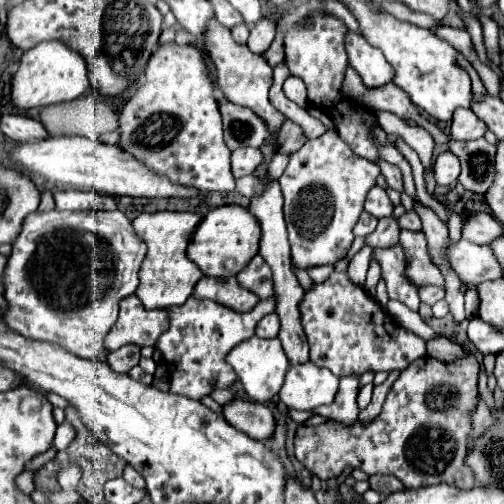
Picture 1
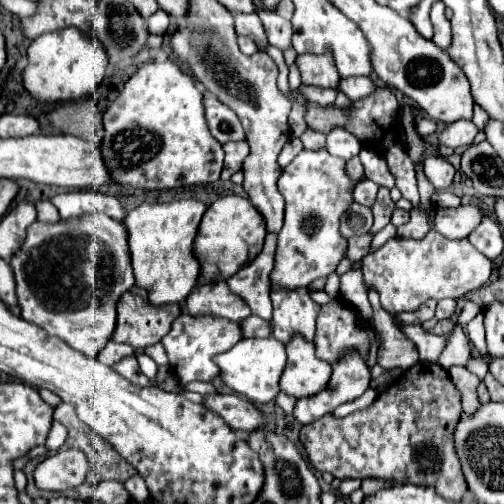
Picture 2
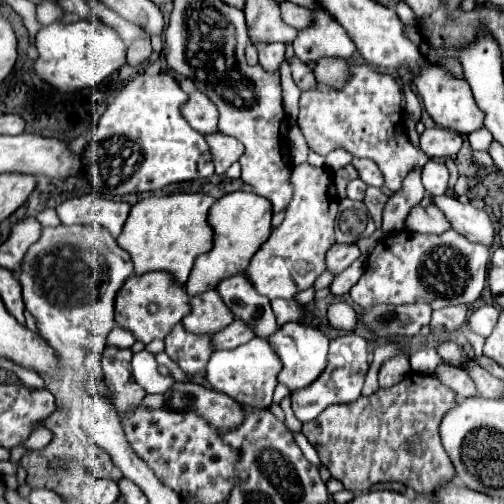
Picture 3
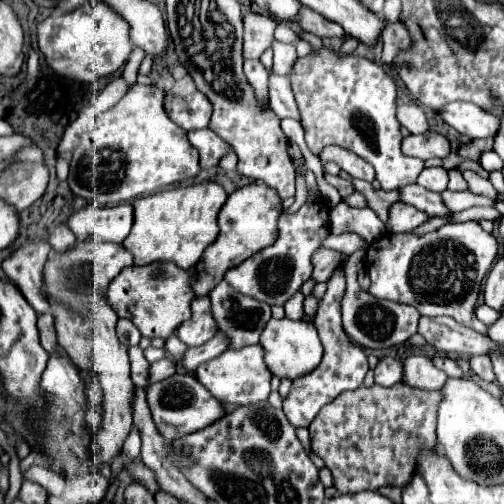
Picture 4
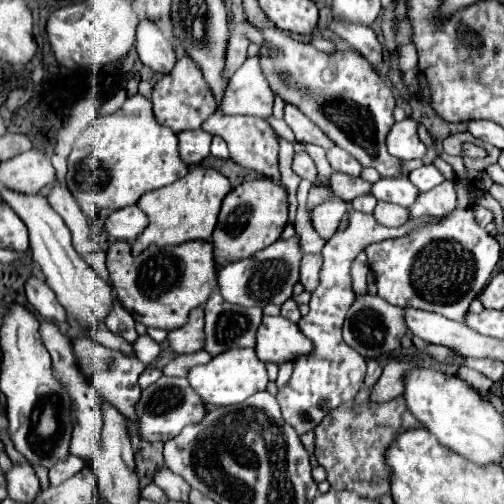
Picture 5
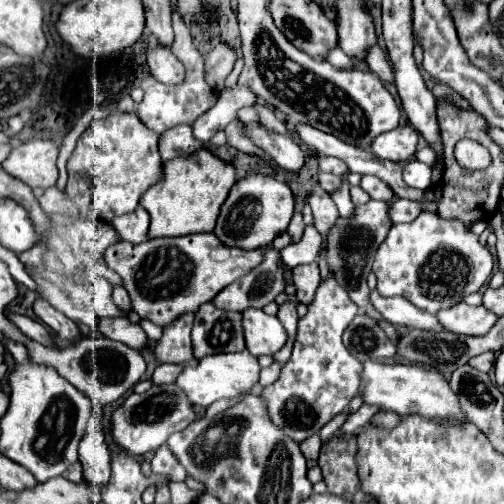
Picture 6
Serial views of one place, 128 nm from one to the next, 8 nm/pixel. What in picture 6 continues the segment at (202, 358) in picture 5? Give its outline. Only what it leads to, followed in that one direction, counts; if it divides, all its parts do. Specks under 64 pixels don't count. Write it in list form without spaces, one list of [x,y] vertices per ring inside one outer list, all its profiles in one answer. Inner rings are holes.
[[[160,364],[154,374],[152,374],[152,384],[160,386],[160,384],[172,384],[176,380],[176,376],[180,374],[182,366],[176,364]]]

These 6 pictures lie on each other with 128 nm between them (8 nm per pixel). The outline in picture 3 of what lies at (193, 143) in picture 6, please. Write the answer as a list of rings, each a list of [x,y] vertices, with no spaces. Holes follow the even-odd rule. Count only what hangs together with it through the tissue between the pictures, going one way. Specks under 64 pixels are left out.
[[[208,134],[204,136],[208,140],[208,146],[212,148],[212,158],[214,158],[214,166],[216,166],[216,174],[224,174],[228,170],[230,164],[234,164],[242,152],[244,146],[232,138],[232,136],[224,136],[224,134]]]

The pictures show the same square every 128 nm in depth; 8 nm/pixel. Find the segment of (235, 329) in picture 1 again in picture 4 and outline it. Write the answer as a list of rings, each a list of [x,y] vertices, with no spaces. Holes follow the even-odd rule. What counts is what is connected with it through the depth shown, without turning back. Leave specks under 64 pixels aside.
[[[170,336],[170,338],[166,340],[166,350],[168,350],[176,360],[182,360],[182,356],[184,356],[184,352],[186,352],[186,344],[182,344],[176,336]]]

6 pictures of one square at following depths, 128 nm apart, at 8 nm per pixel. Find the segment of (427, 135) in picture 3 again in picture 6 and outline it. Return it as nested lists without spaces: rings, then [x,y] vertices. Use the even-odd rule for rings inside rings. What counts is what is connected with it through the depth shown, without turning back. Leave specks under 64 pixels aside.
[[[404,126],[376,136],[376,140],[370,144],[370,150],[374,156],[382,160],[402,164],[414,156],[416,144],[418,144],[418,132],[410,126]]]

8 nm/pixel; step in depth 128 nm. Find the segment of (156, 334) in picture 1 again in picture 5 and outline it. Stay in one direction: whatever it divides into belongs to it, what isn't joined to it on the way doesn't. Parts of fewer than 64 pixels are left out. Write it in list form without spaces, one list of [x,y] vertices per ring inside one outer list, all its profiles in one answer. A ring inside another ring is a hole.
[[[192,240],[192,244],[178,244],[176,248],[146,248],[140,254],[132,254],[132,246],[128,242],[114,242],[110,244],[106,252],[106,268],[110,272],[110,280],[114,282],[114,288],[118,290],[120,302],[132,312],[134,320],[140,318],[140,322],[148,328],[162,328],[162,330],[176,330],[188,320],[188,312],[192,308],[198,308],[208,302],[208,296],[212,296],[214,290],[218,290],[218,272],[220,264],[214,256],[212,242],[204,244],[204,240]]]

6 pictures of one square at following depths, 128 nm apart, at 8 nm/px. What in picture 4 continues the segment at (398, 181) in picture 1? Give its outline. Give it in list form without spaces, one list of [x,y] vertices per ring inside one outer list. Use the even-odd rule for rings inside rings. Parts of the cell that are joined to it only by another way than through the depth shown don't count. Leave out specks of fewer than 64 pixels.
[[[336,146],[324,148],[324,152],[320,152],[320,160],[332,160],[344,172],[348,172],[352,178],[362,178],[368,182],[374,180],[374,168],[366,160],[362,160],[360,156],[344,150],[344,148],[336,148]]]

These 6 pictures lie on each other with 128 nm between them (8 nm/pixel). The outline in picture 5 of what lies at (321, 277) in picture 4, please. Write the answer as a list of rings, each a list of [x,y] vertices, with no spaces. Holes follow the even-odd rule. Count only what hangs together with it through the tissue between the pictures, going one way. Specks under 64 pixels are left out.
[[[306,254],[300,262],[300,284],[306,292],[314,292],[318,286],[318,272],[322,266],[320,254]]]

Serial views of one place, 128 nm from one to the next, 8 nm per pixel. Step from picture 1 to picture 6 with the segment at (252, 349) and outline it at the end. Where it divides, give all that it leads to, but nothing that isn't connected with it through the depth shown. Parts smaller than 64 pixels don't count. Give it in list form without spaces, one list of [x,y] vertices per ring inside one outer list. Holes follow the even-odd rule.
[[[248,350],[236,354],[212,354],[200,358],[196,366],[184,366],[180,376],[176,378],[176,386],[184,390],[184,394],[194,406],[206,408],[208,404],[220,398],[234,398],[246,390],[252,390],[258,384],[258,374],[260,374],[258,360]]]

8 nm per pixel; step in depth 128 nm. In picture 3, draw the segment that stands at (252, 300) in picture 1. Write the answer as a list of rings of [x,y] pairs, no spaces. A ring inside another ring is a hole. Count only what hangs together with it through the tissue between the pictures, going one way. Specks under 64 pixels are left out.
[[[216,290],[190,298],[190,306],[192,310],[182,320],[182,324],[192,334],[216,334],[220,328],[226,328],[234,320]]]

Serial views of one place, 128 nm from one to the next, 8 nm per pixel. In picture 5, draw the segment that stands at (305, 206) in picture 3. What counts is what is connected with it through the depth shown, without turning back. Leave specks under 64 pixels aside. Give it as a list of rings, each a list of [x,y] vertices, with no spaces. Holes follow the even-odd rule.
[[[294,236],[290,240],[280,238],[274,244],[270,244],[268,248],[256,252],[252,258],[228,262],[220,270],[220,294],[230,304],[238,304],[238,306],[246,306],[246,308],[250,308],[250,306],[264,308],[270,302],[284,304],[292,296],[292,288],[298,282],[300,258],[302,258],[302,252],[298,248],[298,236]]]

